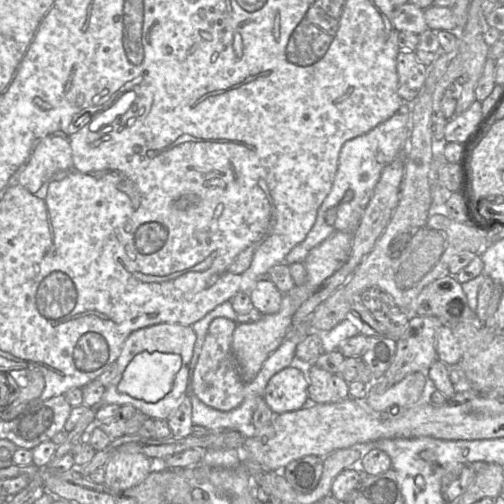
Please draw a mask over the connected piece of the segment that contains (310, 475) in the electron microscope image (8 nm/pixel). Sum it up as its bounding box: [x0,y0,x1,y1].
[281,456,323,494]

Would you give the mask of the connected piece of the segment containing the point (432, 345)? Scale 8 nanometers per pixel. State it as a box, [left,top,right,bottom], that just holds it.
[384,315,442,385]

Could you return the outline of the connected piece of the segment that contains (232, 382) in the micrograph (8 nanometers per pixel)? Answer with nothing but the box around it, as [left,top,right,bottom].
[189,317,244,411]

